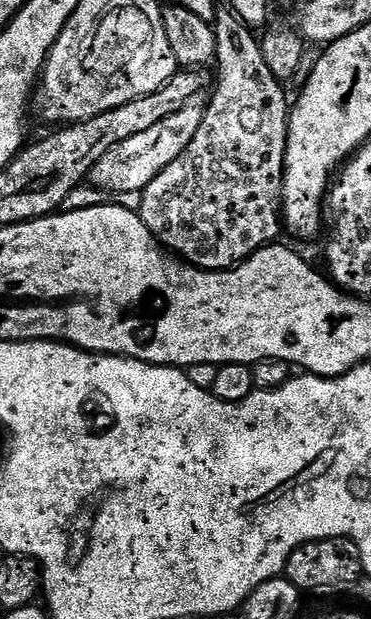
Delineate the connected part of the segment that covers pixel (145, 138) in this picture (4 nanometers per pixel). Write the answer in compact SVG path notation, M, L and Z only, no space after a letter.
M197 99L189 100L176 114L160 118L156 126L120 142L120 146L112 146L112 150L108 150L108 154L104 154L104 158L92 166L89 183L107 193L143 192L148 182L152 182L152 178L156 178L164 166L172 166L172 162L176 162L176 158L188 150L188 142L196 138L196 130L200 130L200 122L206 113L206 104L198 103Z

